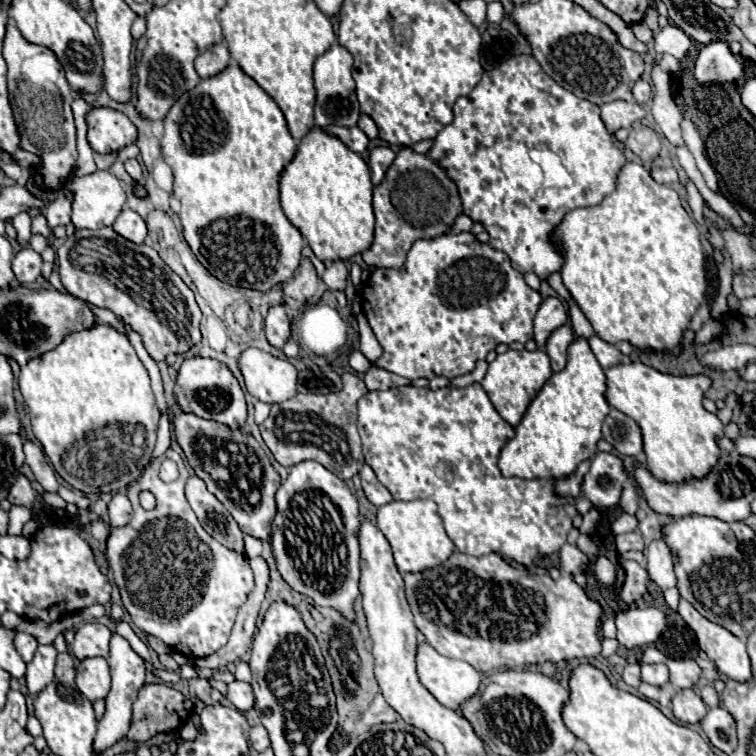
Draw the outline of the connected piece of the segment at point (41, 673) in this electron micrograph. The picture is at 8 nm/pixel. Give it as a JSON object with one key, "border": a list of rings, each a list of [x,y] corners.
{"border":[[[40,645],[34,659],[28,663],[26,671],[28,691],[32,695],[40,693],[52,681],[54,665],[56,665],[56,649],[52,645]]]}

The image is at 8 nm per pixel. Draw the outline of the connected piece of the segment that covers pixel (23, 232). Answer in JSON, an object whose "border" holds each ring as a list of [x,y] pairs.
{"border":[[[20,213],[14,217],[14,227],[18,231],[18,243],[28,245],[30,241],[30,215],[28,213]]]}

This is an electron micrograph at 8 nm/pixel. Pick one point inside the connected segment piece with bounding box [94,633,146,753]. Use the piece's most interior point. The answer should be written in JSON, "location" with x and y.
{"location":[128,669]}

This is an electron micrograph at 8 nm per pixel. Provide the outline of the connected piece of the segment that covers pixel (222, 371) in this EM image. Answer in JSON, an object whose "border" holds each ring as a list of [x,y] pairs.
{"border":[[[190,357],[182,361],[174,385],[174,399],[182,411],[224,423],[230,429],[240,429],[246,423],[246,401],[238,379],[224,363],[210,357]]]}

